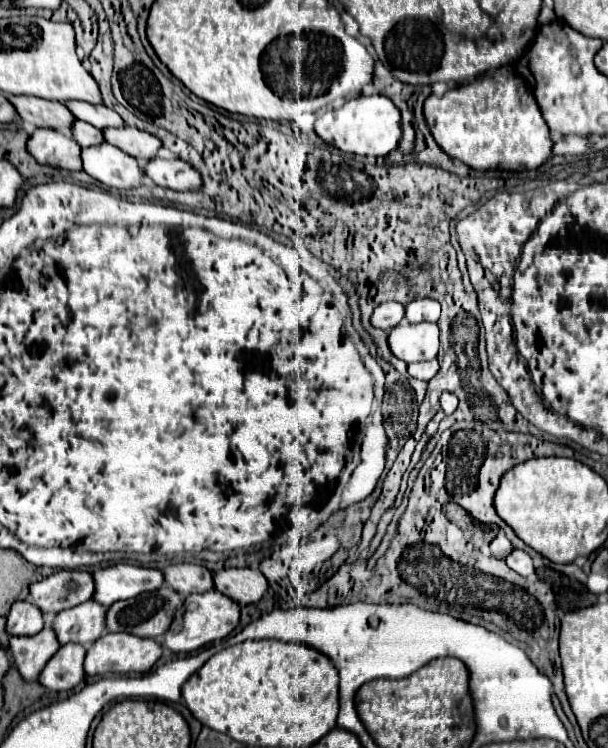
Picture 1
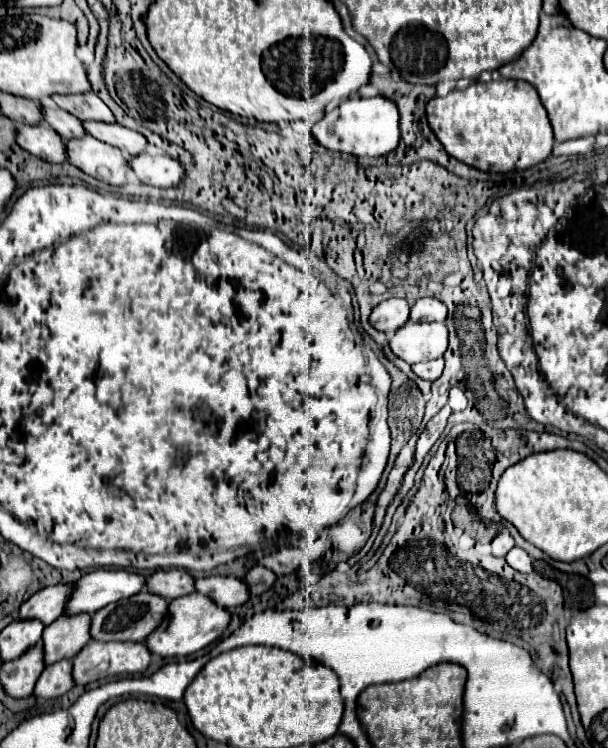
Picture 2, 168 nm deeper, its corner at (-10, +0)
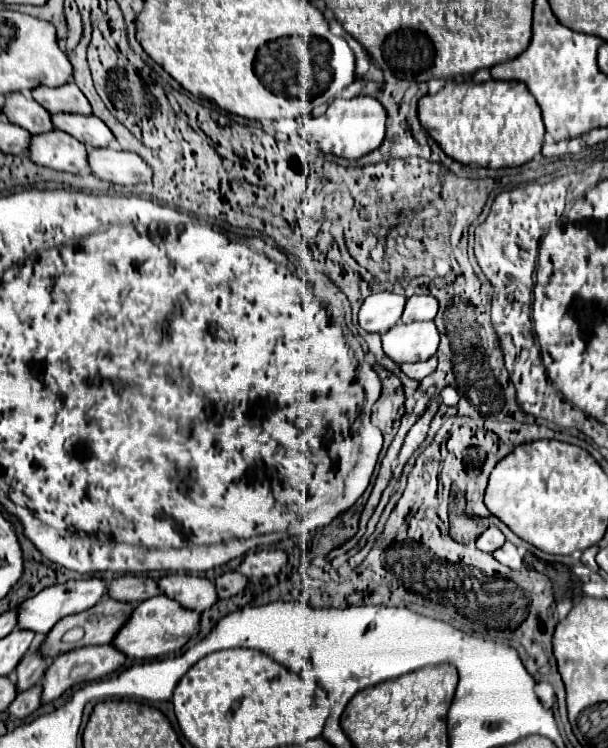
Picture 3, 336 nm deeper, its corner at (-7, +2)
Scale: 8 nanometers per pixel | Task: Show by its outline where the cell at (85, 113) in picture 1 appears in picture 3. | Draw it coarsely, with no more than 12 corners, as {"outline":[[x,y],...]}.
{"outline":[[71,80],[39,86],[33,98],[51,114],[91,116],[91,104]]}

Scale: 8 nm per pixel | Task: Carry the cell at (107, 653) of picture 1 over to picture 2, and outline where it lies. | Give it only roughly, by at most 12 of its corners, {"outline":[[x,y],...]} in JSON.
{"outline":[[92,640],[72,660],[76,686],[108,662],[108,676],[138,674],[150,666],[142,642]]}

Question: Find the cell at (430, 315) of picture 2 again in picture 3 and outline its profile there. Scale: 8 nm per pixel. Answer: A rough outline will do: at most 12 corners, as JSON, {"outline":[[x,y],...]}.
{"outline":[[433,296],[407,298],[403,322],[433,320],[439,302]]}

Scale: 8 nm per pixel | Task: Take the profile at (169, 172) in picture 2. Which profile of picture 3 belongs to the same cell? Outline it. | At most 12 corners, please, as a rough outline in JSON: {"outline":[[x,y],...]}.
{"outline":[[89,148],[89,166],[113,184],[151,182],[135,152]]}

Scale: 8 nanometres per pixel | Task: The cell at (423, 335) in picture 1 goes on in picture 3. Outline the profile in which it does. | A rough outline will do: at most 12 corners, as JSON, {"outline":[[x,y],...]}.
{"outline":[[435,322],[395,324],[381,336],[397,364],[437,352]]}

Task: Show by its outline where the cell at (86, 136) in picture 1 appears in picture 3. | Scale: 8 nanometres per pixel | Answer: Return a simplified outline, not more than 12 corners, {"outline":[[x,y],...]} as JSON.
{"outline":[[19,92],[7,96],[3,114],[31,134],[55,130],[51,114]]}

